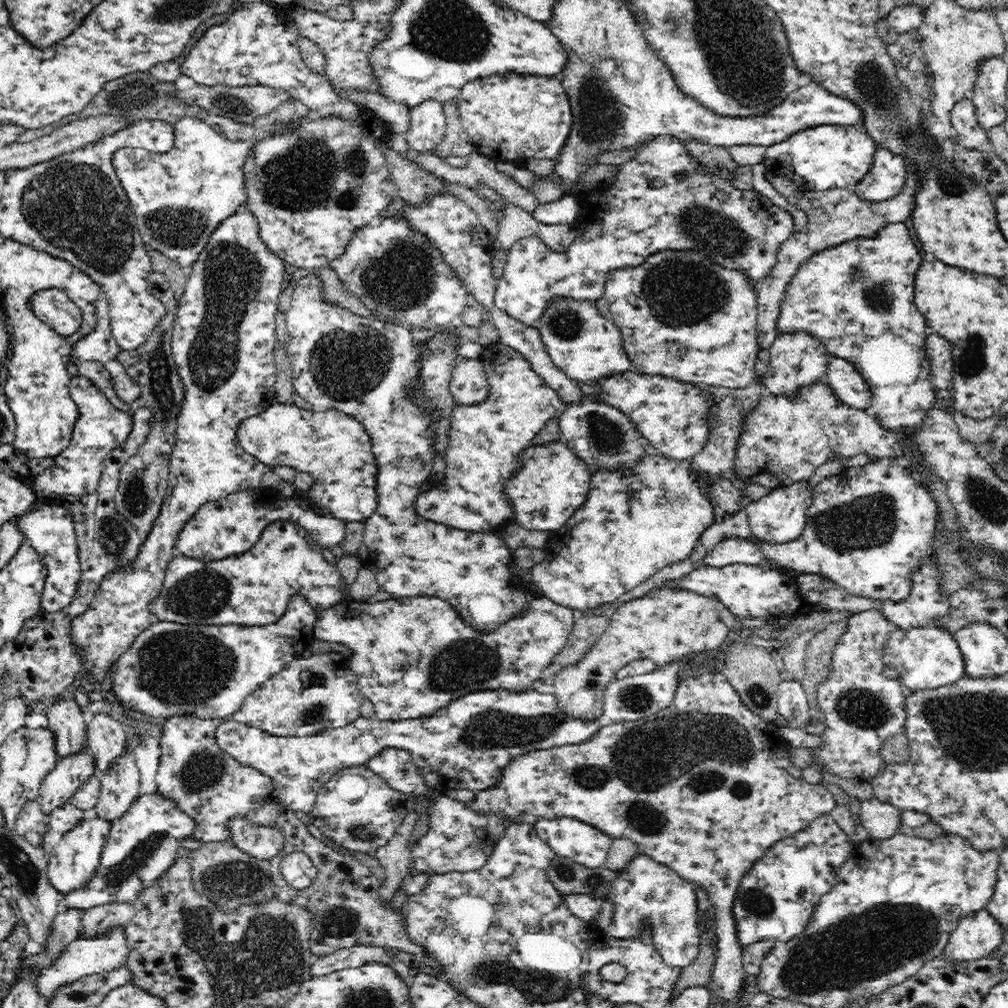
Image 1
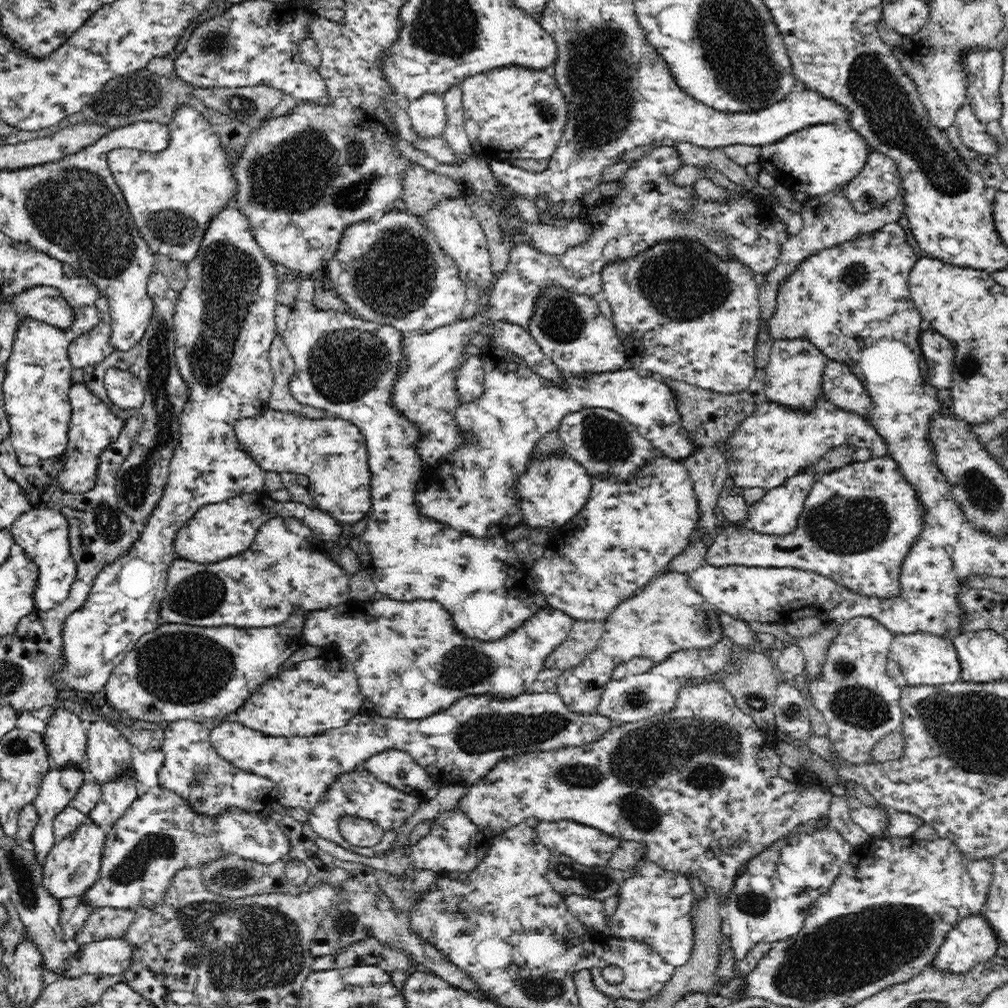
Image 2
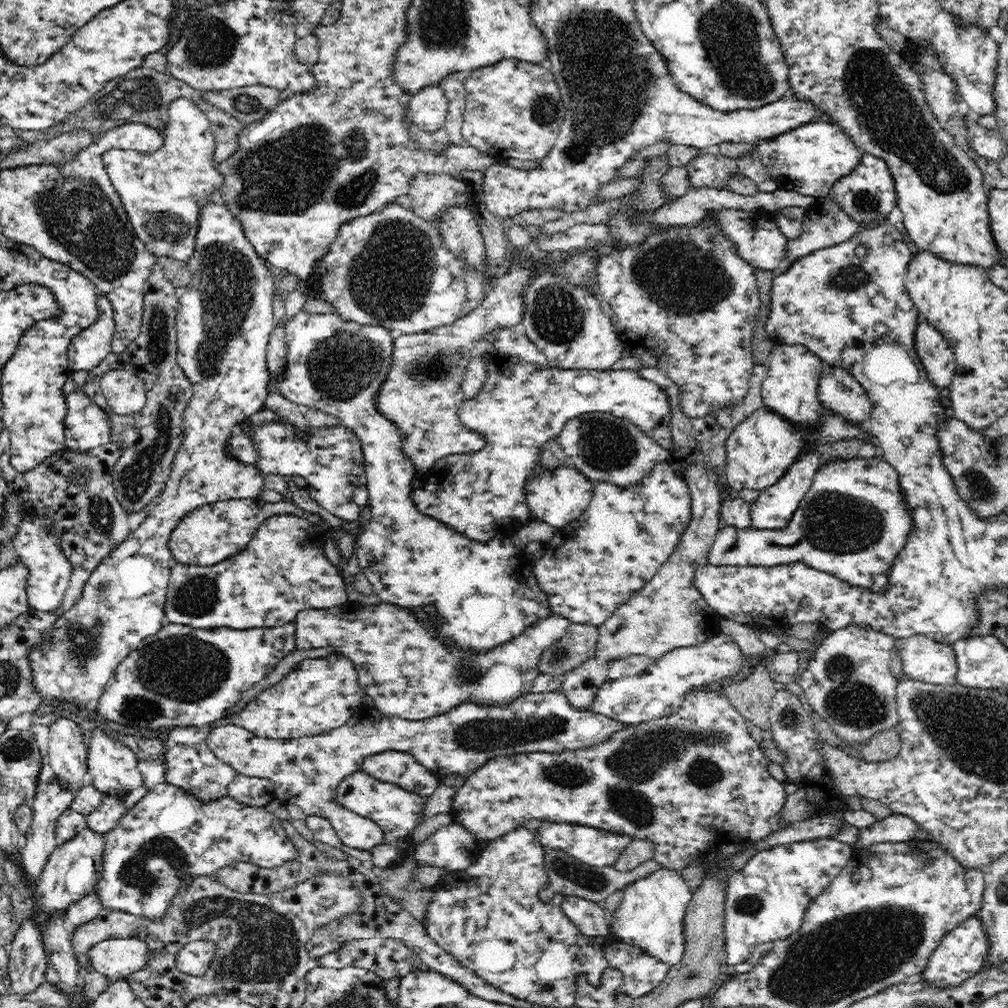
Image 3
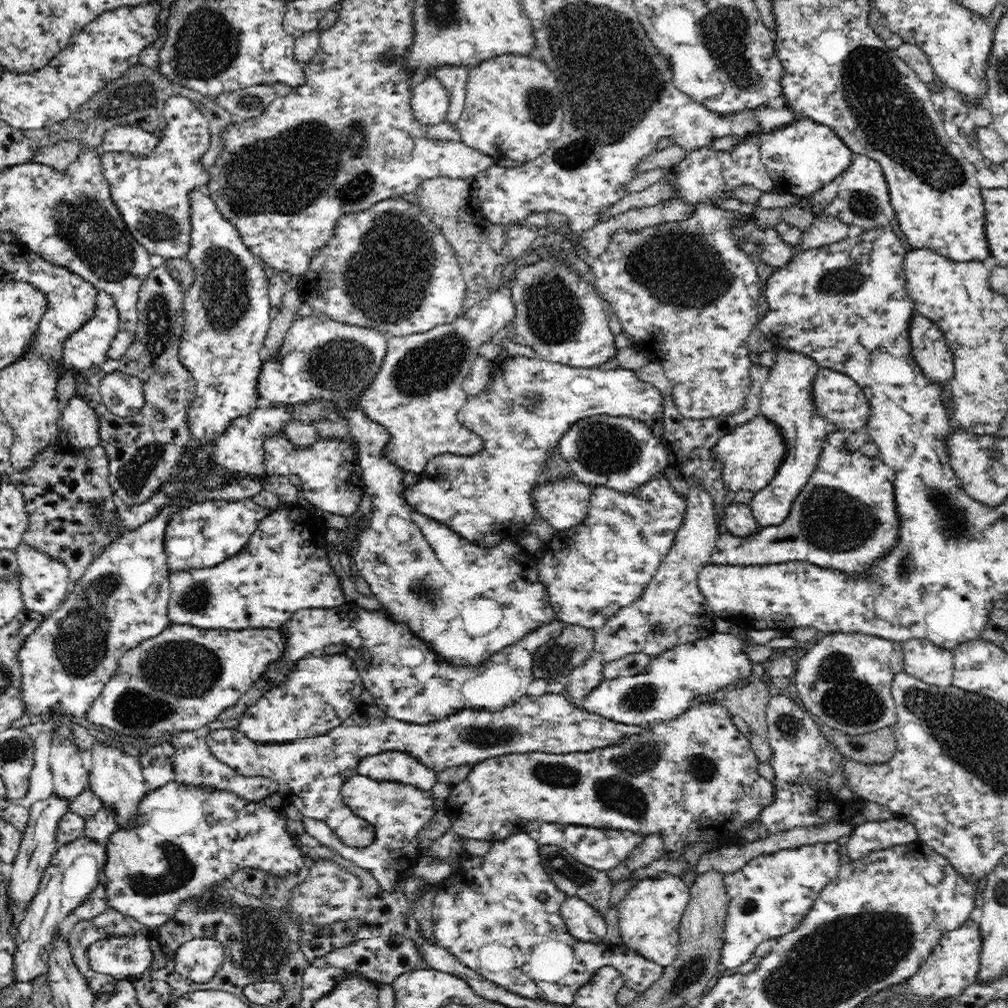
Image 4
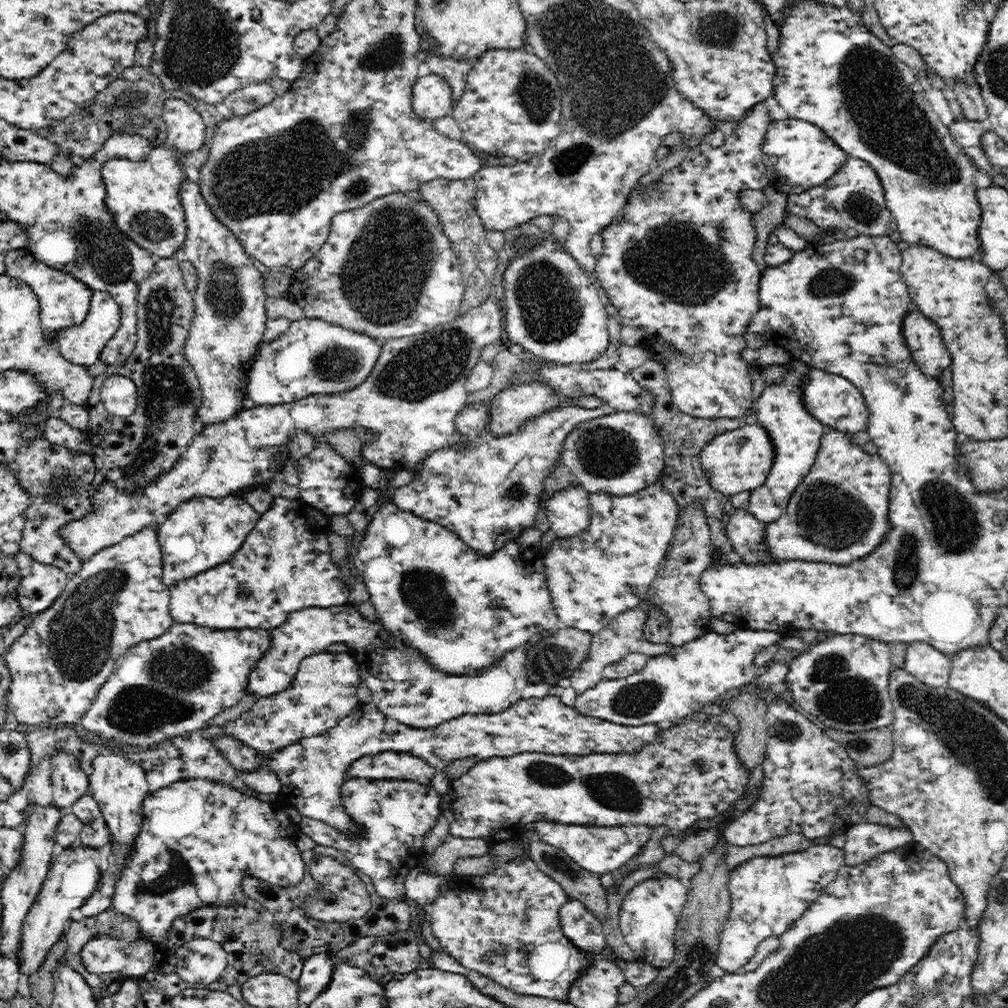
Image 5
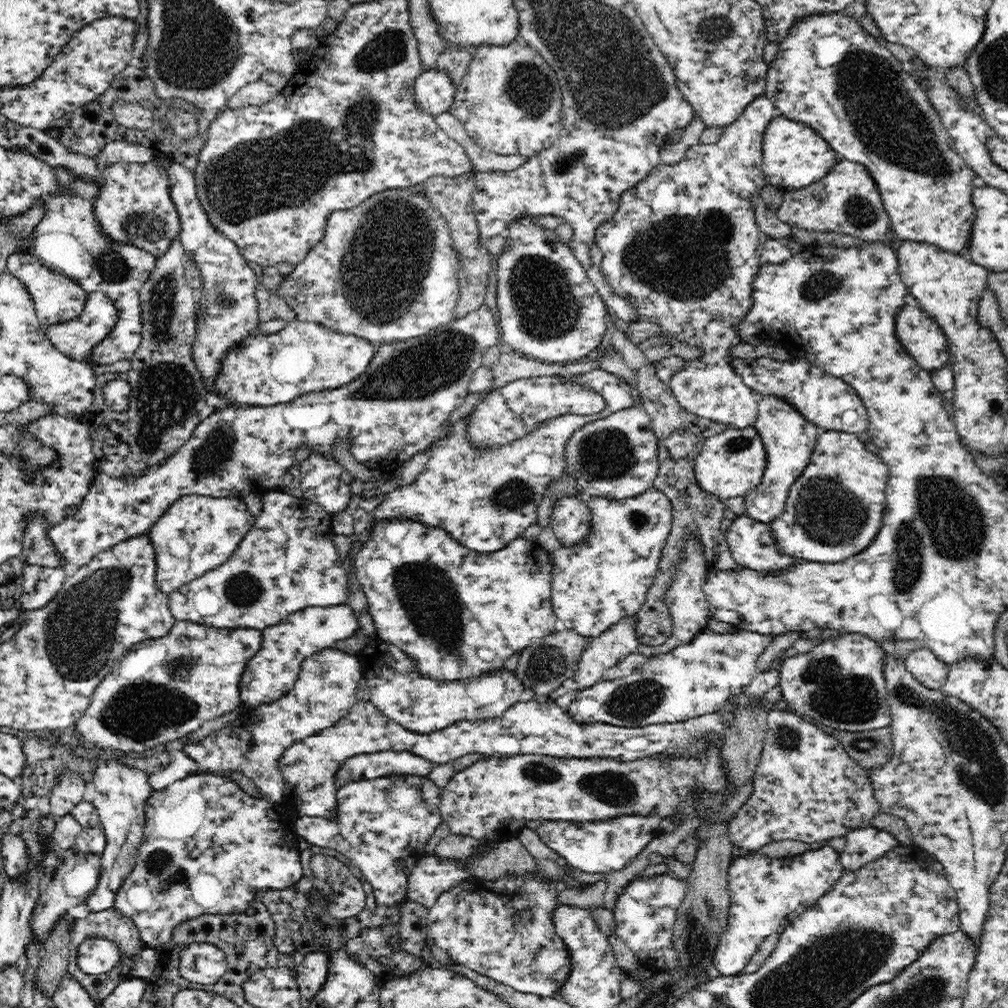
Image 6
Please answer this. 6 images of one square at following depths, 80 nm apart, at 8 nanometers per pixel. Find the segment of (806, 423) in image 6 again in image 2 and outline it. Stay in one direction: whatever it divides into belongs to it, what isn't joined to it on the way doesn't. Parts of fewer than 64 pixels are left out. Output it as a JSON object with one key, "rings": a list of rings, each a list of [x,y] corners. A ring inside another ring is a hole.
{"rings":[[[805,336],[775,339],[765,369],[767,398],[788,406],[810,406],[823,389],[824,369],[828,360],[824,351]],[[812,470],[789,478],[782,486],[764,491],[760,499],[747,505],[747,524],[752,531],[768,536],[783,537],[794,534],[799,527],[799,518],[803,515],[808,495],[816,480]]]}

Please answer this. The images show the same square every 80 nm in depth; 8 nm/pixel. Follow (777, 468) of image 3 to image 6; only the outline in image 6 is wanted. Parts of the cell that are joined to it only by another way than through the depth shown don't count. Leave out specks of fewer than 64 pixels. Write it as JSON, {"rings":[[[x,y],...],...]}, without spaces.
{"rings":[[[755,425],[732,427],[707,438],[695,452],[695,475],[706,492],[720,498],[747,494],[760,484],[768,466],[768,451]]]}

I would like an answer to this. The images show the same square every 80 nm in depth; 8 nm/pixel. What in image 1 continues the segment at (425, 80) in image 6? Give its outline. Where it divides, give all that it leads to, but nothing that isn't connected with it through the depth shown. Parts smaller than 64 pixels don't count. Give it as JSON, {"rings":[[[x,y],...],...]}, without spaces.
{"rings":[[[426,101],[411,110],[411,122],[408,131],[404,134],[406,149],[414,153],[414,157],[433,155],[434,150],[442,144],[447,132],[447,121],[443,112],[443,105],[436,101]]]}

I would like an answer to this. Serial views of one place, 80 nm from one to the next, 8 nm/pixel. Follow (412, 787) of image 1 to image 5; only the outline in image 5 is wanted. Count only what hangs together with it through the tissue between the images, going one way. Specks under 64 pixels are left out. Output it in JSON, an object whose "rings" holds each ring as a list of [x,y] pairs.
{"rings":[[[386,750],[353,762],[348,778],[358,776],[372,780],[412,781],[428,786],[436,773],[438,770],[434,766],[410,752]]]}

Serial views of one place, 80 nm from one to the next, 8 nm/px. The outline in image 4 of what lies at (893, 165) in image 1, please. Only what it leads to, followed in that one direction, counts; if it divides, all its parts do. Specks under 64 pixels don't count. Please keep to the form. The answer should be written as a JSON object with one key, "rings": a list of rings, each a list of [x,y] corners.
{"rings":[[[856,154],[852,166],[844,174],[840,174],[834,182],[810,196],[813,206],[808,206],[812,212],[823,208],[828,214],[837,214],[846,224],[858,226],[863,230],[886,226],[895,214],[892,206],[890,185],[882,165],[867,155]]]}

